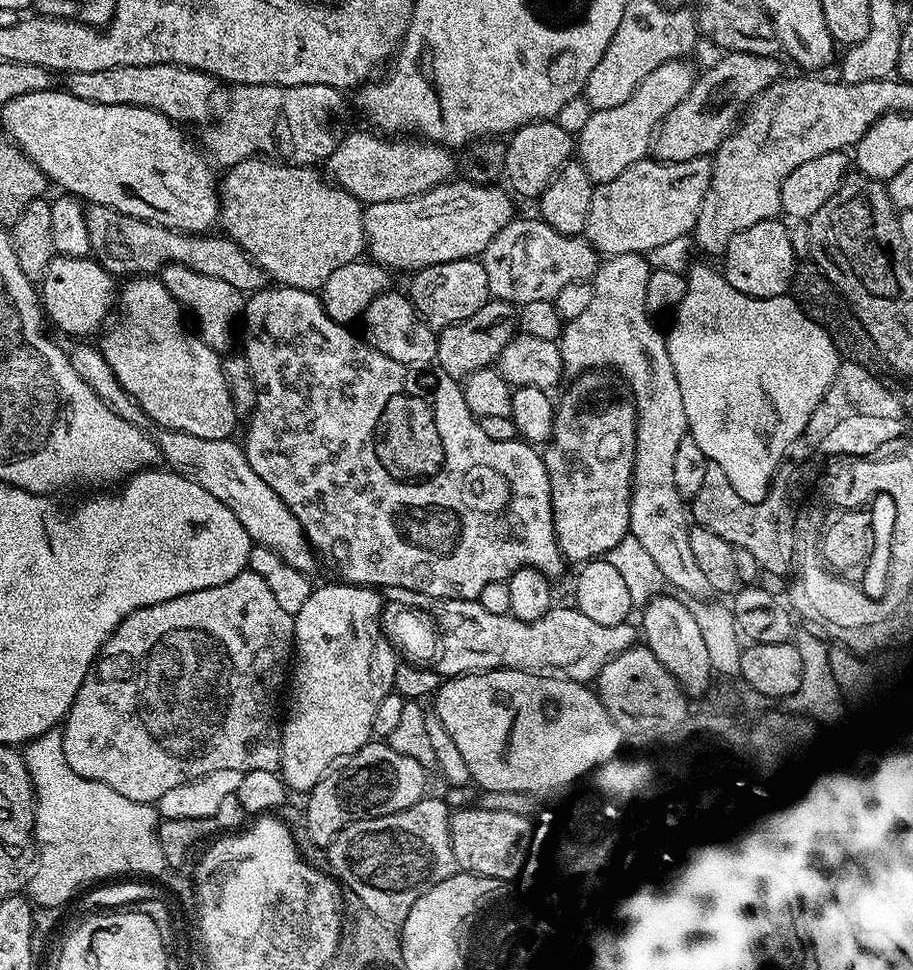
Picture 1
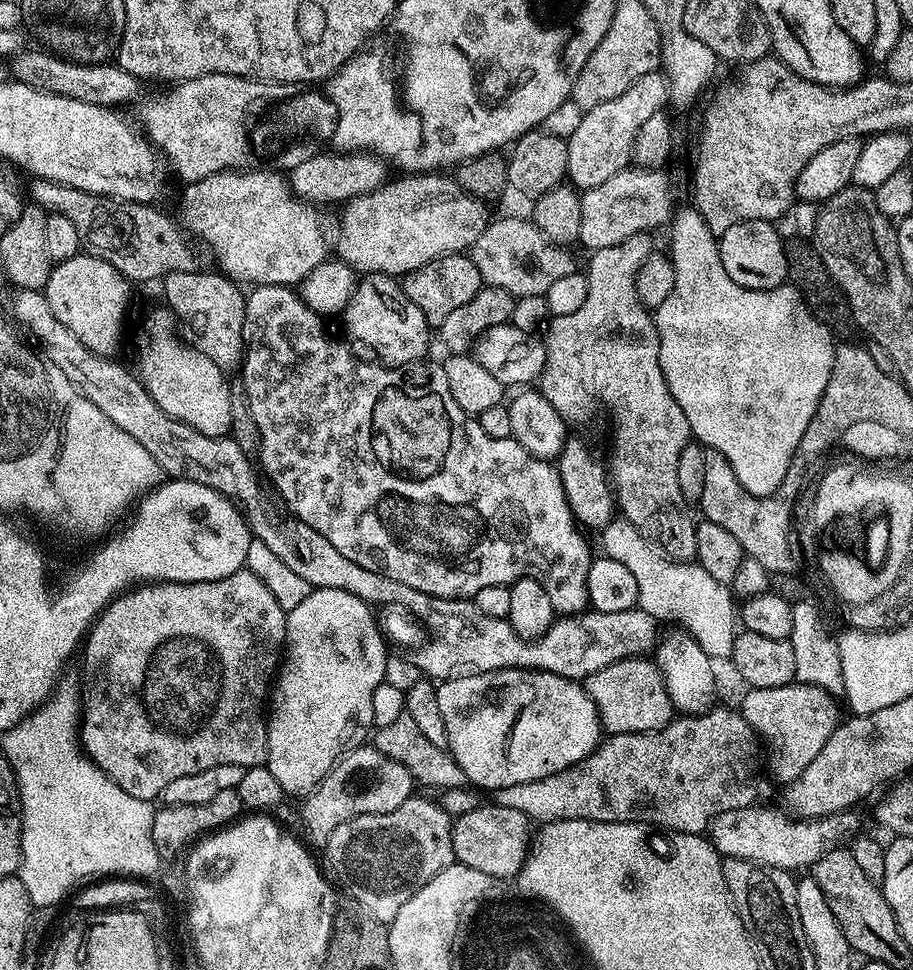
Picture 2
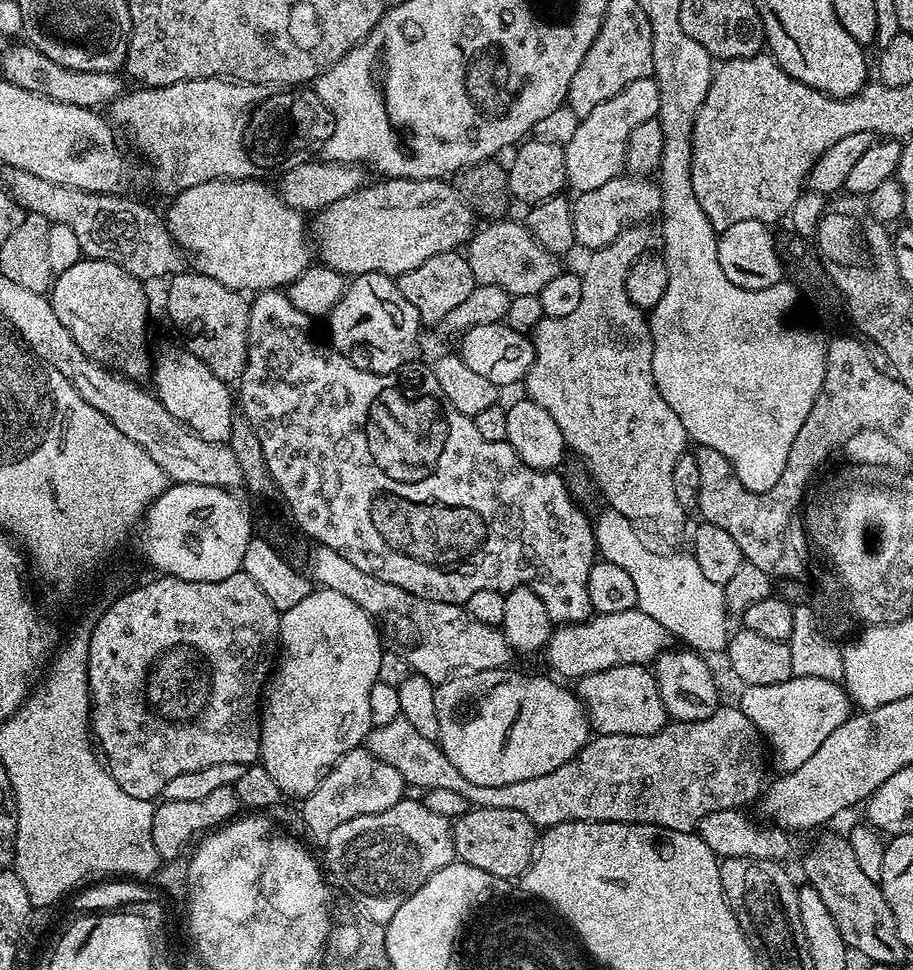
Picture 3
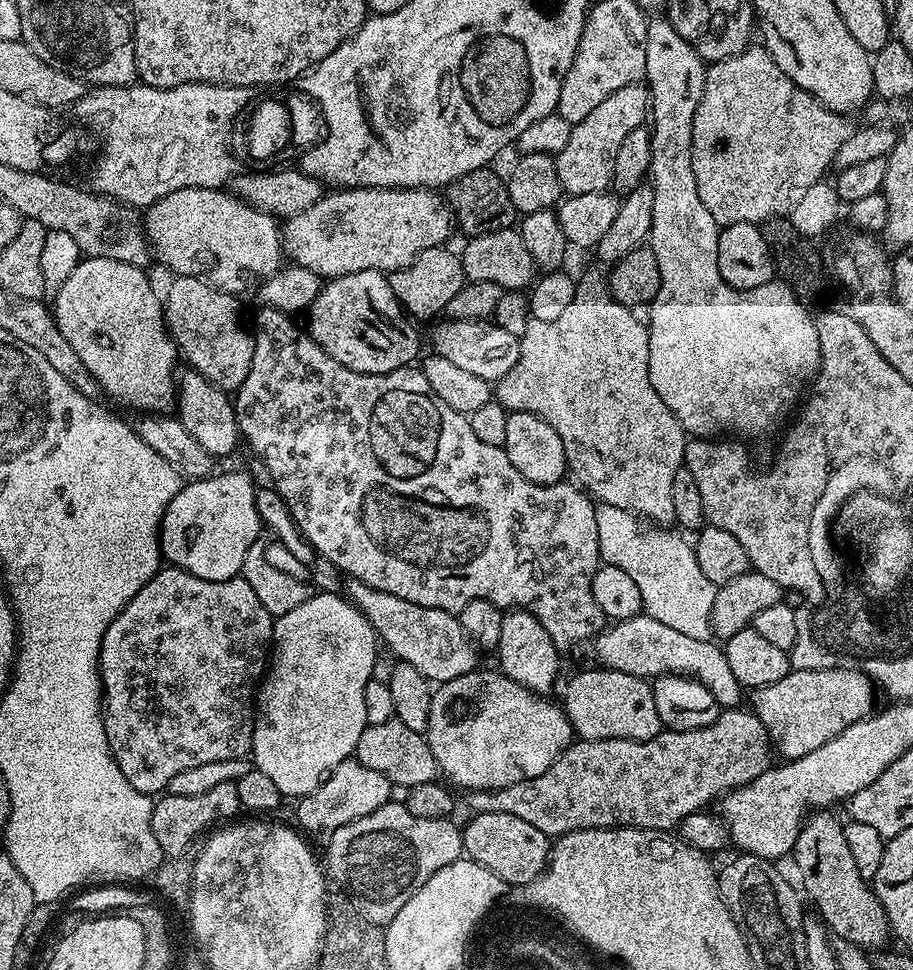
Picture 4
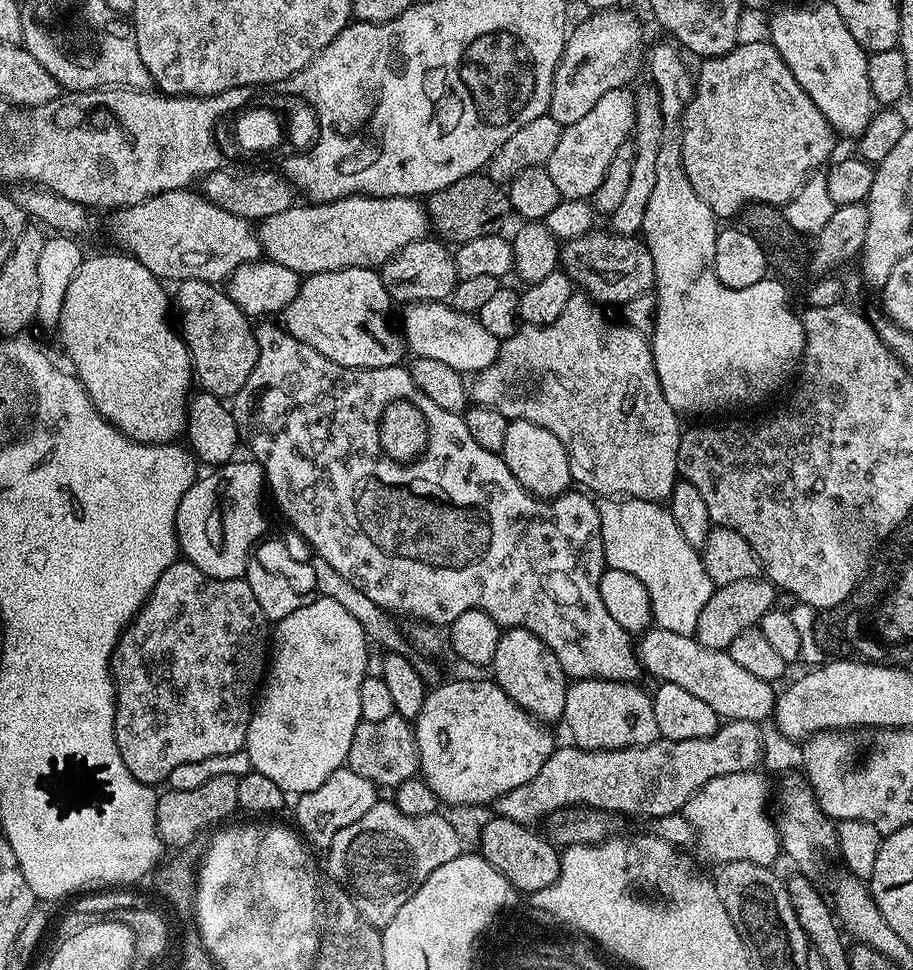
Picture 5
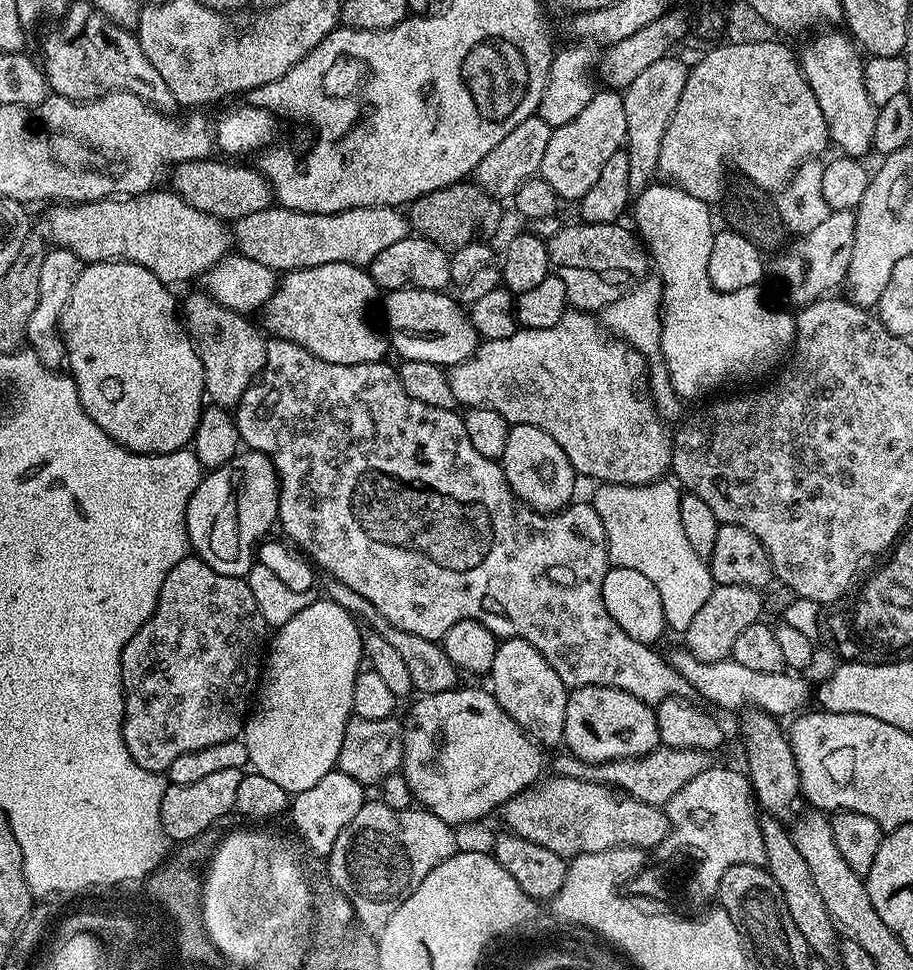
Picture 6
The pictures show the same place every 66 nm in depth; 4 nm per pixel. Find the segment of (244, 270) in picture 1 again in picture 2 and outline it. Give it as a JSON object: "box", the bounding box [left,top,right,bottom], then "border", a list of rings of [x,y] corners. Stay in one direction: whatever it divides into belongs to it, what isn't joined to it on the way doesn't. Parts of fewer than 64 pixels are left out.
{"box":[31,178,214,282],"border":[[[36,178],[31,183],[31,199],[49,214],[70,218],[70,222],[74,222],[74,230],[78,230],[81,249],[87,255],[102,258],[102,262],[110,262],[110,266],[114,266],[114,270],[118,270],[130,282],[156,279],[159,281],[169,272],[199,272],[213,263],[214,256],[211,251],[205,250],[199,243],[194,242],[193,237],[177,221],[176,225],[166,213],[159,212],[152,204],[125,204],[122,200],[109,200],[107,196],[95,196],[86,190],[71,188],[53,180]]]}

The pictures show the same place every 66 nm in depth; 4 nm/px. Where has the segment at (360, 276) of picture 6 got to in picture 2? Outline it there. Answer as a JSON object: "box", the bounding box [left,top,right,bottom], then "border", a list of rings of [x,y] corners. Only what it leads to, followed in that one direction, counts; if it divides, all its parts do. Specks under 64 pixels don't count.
{"box":[343,272,430,368],"border":[[[377,272],[365,275],[357,283],[350,302],[344,308],[343,320],[345,332],[343,335],[346,337],[347,343],[369,362],[390,368],[404,368],[423,361],[427,357],[424,355],[428,352],[428,331],[430,331],[428,320],[422,314],[422,310],[418,310],[418,306],[414,306],[414,302],[410,302],[406,298],[403,287],[393,277],[383,276]]]}

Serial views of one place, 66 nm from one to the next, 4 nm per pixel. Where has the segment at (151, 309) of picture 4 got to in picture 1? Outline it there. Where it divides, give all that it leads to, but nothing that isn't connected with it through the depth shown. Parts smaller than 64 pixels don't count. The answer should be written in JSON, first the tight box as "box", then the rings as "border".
{"box":[38,254,118,338],"border":[[[57,254],[52,257],[50,266],[39,281],[38,295],[51,323],[53,320],[62,331],[76,336],[72,338],[88,338],[91,332],[99,333],[109,319],[118,296],[118,284],[112,273],[106,271],[95,258]]]}

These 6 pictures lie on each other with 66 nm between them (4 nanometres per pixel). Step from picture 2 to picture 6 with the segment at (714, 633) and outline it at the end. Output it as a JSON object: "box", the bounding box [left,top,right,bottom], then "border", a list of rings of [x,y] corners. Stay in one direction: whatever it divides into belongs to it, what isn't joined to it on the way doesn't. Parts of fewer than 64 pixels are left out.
{"box":[590,483,714,634],"border":[[[664,483],[600,484],[590,503],[602,518],[602,530],[606,530],[609,565],[638,570],[638,574],[650,578],[658,598],[662,598],[665,625],[683,634],[706,598],[710,598],[714,581],[711,567],[694,554],[682,531],[681,489],[675,483]]]}

